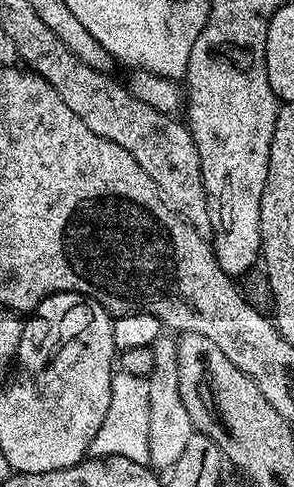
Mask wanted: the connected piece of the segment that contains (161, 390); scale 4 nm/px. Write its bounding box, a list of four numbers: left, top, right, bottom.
[148,335,195,471]

